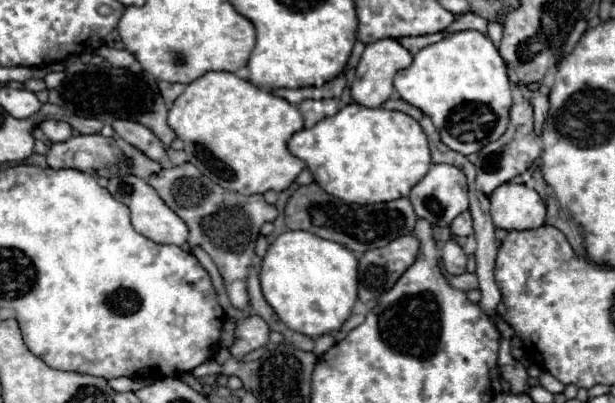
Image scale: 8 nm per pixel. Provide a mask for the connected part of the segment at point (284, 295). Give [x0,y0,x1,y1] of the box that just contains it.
[261,230,357,338]

